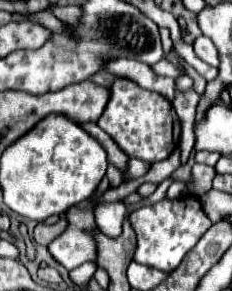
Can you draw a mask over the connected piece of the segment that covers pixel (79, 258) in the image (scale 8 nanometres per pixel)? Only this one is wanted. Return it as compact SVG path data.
M72 207L68 211L68 229L48 245L50 255L60 261L68 271L86 261L96 261L96 243L86 233L94 227L96 225L92 209L80 211Z

